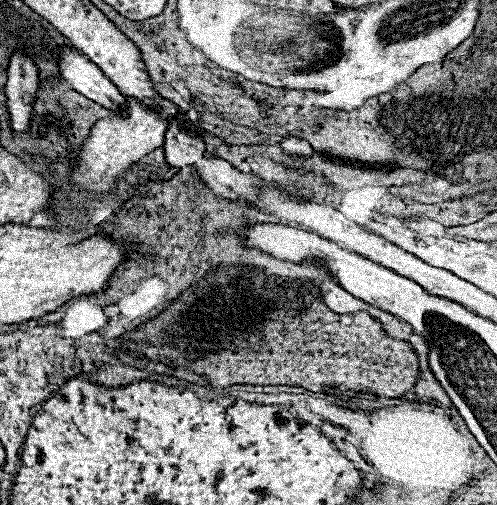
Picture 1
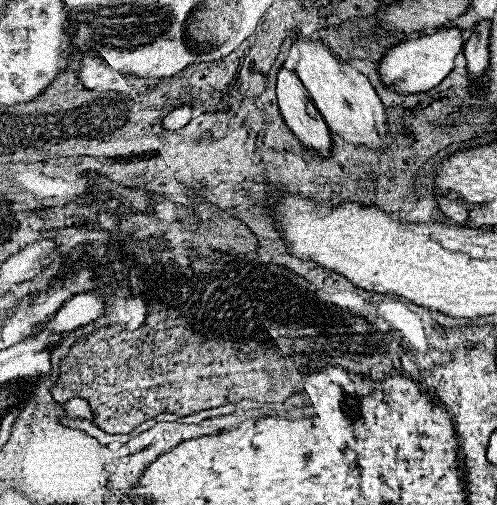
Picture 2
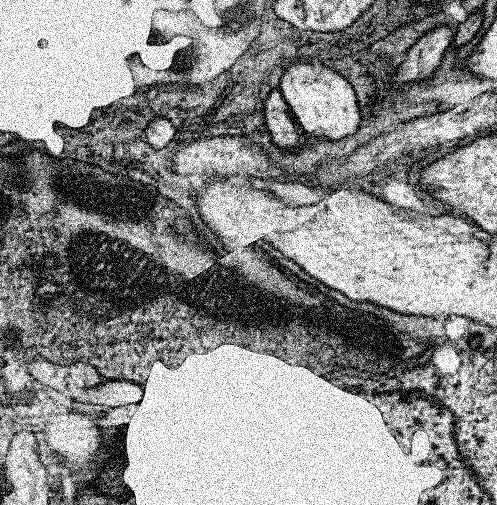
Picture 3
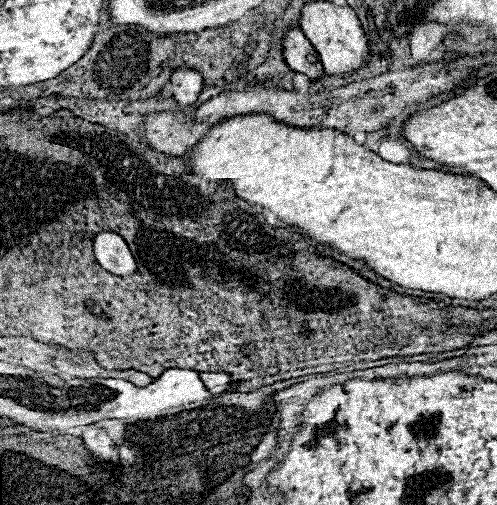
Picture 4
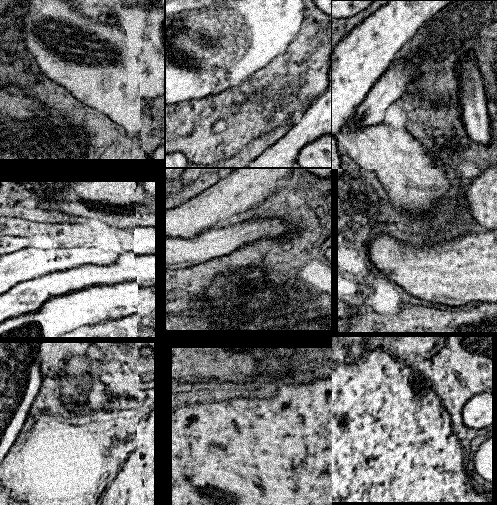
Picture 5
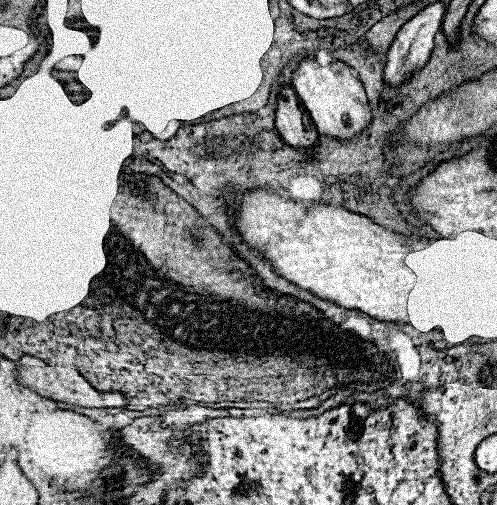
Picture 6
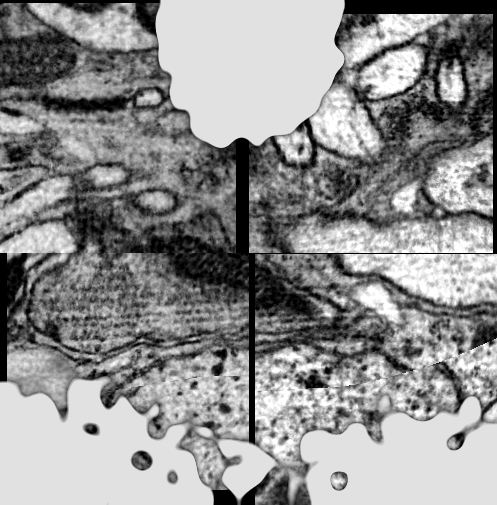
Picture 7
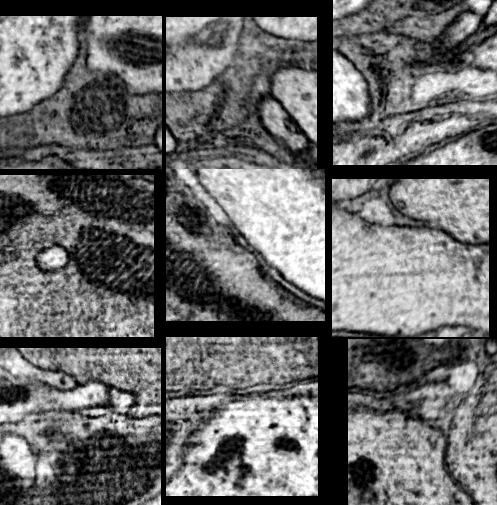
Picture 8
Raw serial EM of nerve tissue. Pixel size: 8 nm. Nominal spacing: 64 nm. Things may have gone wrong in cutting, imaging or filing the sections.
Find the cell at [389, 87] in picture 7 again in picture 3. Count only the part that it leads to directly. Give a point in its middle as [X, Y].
[426, 56]

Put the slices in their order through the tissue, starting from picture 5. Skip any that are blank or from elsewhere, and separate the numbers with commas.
5, 1, 7, 2, 6, 3, 8, 4

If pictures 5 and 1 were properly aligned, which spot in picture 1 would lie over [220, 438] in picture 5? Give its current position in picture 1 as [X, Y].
[246, 439]

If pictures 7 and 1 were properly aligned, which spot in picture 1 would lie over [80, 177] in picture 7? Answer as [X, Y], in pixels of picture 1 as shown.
[356, 227]

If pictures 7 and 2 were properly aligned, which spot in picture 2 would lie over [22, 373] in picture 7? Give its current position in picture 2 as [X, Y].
[54, 454]

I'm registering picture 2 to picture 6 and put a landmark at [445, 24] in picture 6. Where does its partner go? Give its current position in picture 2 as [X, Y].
[469, 44]

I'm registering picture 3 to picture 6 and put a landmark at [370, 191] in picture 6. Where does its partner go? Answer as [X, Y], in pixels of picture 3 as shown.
[393, 177]

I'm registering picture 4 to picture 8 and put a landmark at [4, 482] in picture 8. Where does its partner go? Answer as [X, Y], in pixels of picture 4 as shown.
[87, 478]

